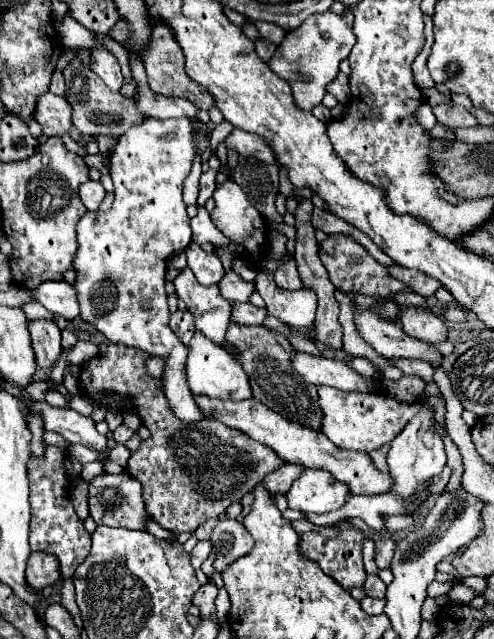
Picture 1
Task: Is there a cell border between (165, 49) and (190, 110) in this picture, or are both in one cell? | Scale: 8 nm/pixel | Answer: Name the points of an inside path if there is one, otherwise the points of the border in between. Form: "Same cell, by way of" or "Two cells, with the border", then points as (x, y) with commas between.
Two cells, with the border (141, 60), (144, 63), (148, 84), (153, 93), (172, 98), (188, 99), (195, 107), (198, 107), (198, 110)

